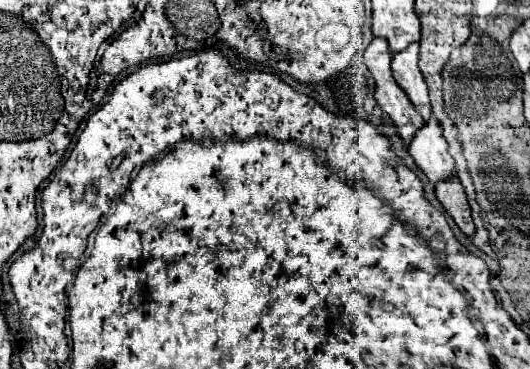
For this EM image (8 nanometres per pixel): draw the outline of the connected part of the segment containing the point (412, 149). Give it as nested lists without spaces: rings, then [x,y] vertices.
[[[431,117],[423,125],[423,129],[419,129],[419,135],[413,137],[409,145],[409,153],[417,163],[417,167],[427,175],[427,179],[433,185],[437,181],[455,177],[455,161],[447,151],[447,141],[435,117]]]

